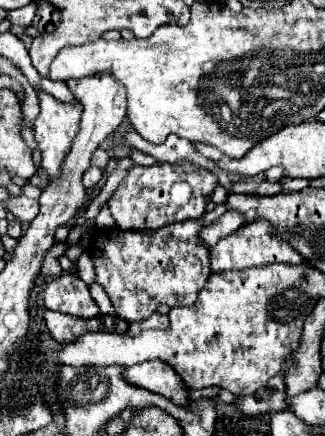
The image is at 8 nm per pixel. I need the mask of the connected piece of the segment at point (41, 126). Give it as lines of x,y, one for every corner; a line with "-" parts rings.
44,91
38,93
38,99
40,99
40,115
34,123
34,133
36,133
38,149
42,151
42,171
46,173
48,181
56,181
60,177
60,167
64,163
64,155
68,155
68,151
72,149
72,139
76,137
76,131
80,125
82,107
80,107
80,103
74,103
74,105
62,103

